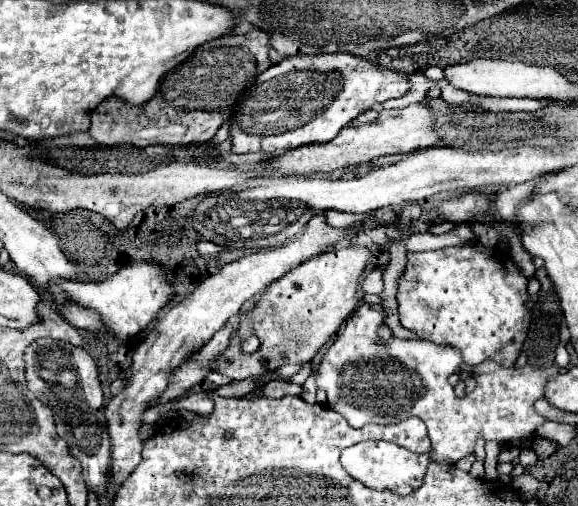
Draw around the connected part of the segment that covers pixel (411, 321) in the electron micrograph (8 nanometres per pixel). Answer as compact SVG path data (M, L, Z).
M481 242L449 246L433 252L409 252L397 292L401 324L423 340L457 346L457 350L463 354L463 362L471 366L477 366L489 358L501 362L503 366L515 364L531 322L531 312L525 308L525 300L527 278L519 272L513 260L505 256L505 252L499 248L487 248Z

